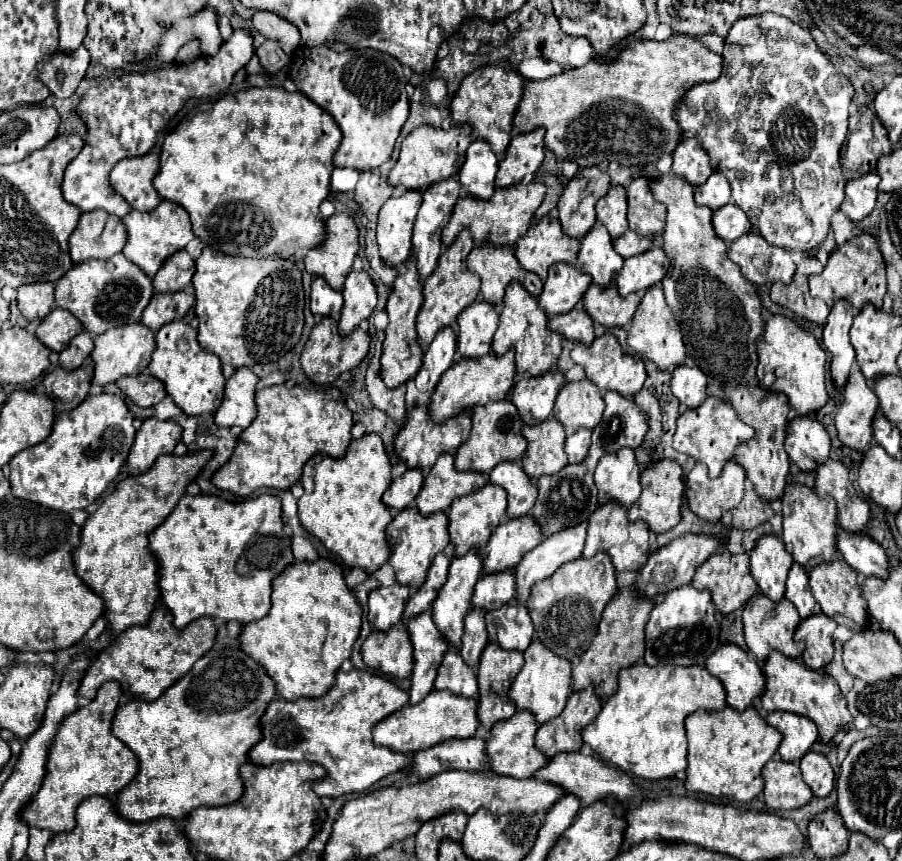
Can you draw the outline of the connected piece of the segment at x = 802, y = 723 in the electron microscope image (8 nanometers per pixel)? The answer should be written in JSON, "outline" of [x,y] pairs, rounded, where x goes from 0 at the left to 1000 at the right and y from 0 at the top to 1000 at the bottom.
{"outline":[[[857,826],[850,830],[850,840],[868,854],[864,868],[868,884],[886,884],[908,858],[906,842],[899,835],[884,828]]]}

